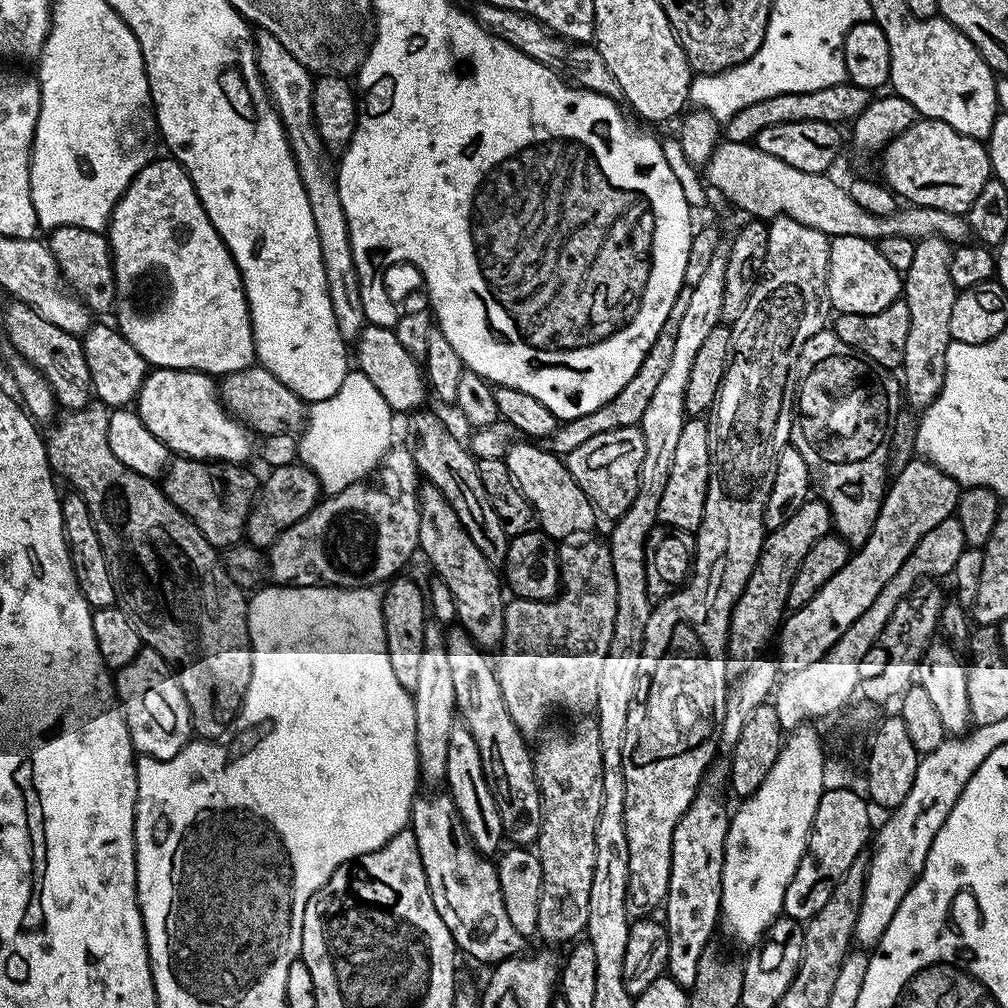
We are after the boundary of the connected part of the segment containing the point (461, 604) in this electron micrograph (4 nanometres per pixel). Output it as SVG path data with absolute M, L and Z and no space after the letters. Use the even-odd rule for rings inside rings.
M421 483L418 495L420 498L419 551L428 555L438 579L446 582L446 586L450 586L450 594L454 594L459 627L463 628L472 637L472 641L481 648L495 649L504 638L506 596L502 591L501 573L488 561L486 554L482 554L478 546L474 546L474 541L470 539L470 534L466 534L462 522L458 522L458 514L454 514L454 506L446 502L446 498L434 485Z

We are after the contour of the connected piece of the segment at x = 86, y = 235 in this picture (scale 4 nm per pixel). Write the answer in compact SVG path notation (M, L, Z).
M62 226L47 233L46 243L58 262L65 284L93 313L111 313L116 303L116 282L112 278L112 258L107 235L78 226Z

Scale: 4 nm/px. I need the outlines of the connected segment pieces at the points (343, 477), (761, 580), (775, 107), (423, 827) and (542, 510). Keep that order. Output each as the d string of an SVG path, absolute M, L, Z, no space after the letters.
M358 370L349 371L338 386L338 394L307 409L307 421L299 433L299 463L305 464L318 478L325 493L341 492L346 486L367 481L377 471L381 460L393 447L392 407L378 394L370 378Z
M810 498L782 526L771 529L764 537L758 562L732 608L732 617L728 627L728 670L736 674L748 667L749 663L761 655L764 647L773 643L778 629L786 615L790 582L802 566L802 558L810 551L810 546L818 538L833 531L830 510L819 498Z
M851 82L835 84L810 92L787 92L744 107L734 118L725 121L722 134L725 140L749 143L766 126L781 125L782 122L826 121L832 124L842 124L844 120L845 122L854 120L866 108L871 99L872 94L869 89Z
M444 790L433 800L423 794L417 795L412 802L410 827L414 838L418 838L418 854L422 854L422 870L426 870L434 910L438 910L438 918L446 922L446 930L450 930L457 949L487 966L521 955L525 951L526 937L514 930L506 915L496 865L472 844L451 795Z
M509 443L503 459L510 474L514 474L522 494L531 502L539 531L545 532L556 542L591 533L588 531L595 526L596 520L598 521L598 513L586 498L582 486L578 486L578 482L574 482L574 478L569 474L567 463L547 447L539 448L536 445L539 443L516 443Z

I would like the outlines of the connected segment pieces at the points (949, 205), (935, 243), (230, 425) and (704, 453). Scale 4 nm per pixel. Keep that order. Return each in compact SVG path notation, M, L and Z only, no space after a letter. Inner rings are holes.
M917 119L905 132L883 145L883 152L880 160L883 183L901 201L917 208L966 214L982 186L994 176L987 147L966 134L957 134L954 126L946 126L941 120Z
M940 236L916 241L914 263L902 273L902 299L910 310L910 334L906 338L906 354L902 365L902 396L917 410L927 408L938 394L946 378L946 350L952 344L950 310L958 289L950 278L953 245Z
M152 368L142 382L134 408L146 430L176 456L240 466L251 452L253 455L253 433L224 407L217 381L209 373L190 372L187 368Z
M700 418L685 419L682 434L674 449L674 462L670 465L670 478L666 478L666 490L662 490L662 502L658 502L657 521L663 527L677 528L695 533L706 510L706 490L710 478L710 428Z

